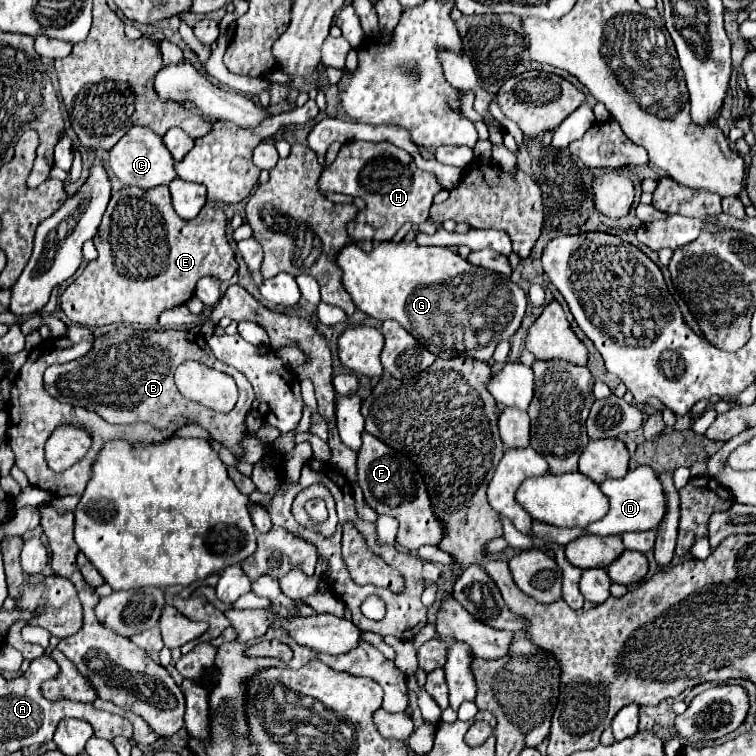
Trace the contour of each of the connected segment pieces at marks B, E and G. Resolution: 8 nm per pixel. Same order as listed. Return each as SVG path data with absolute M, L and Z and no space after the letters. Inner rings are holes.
M130 326L110 330L106 336L94 340L94 346L86 356L68 364L50 366L44 374L46 392L60 402L84 406L100 414L104 420L108 420L108 424L132 424L136 420L144 420L156 428L166 428L176 416L188 416L206 428L214 440L228 448L236 462L240 462L244 456L240 442L248 434L244 420L252 408L254 390L244 374L214 358L206 346L206 340L202 340L202 348L196 340L202 338L192 336L186 330L134 330ZM188 360L202 362L214 370L226 370L226 374L234 378L239 392L234 412L220 414L210 408L202 408L200 404L192 404L190 400L186 404L186 398L174 384L174 370Z
M126 186L112 194L110 204L104 212L104 218L100 222L100 232L96 232L96 236L94 236L98 260L86 264L82 276L78 276L64 290L64 294L60 296L60 308L72 322L88 326L88 328L130 323L154 328L158 324L158 316L164 310L182 306L194 296L194 286L200 278L214 276L224 282L236 274L238 262L228 244L226 226L228 226L228 220L226 220L224 210L220 210L212 204L206 204L202 208L202 212L192 220L180 218L172 208L168 186L156 186L152 190L140 190L136 186ZM144 256L148 256L146 264L150 266L150 274L144 274L146 272L144 262L140 266L138 258L144 258Z
M382 242L374 244L370 252L364 252L358 244L346 244L338 256L336 266L342 270L344 290L350 294L354 306L374 320L396 320L406 328L426 350L438 358L472 356L488 362L500 340L508 340L520 328L526 294L498 272L488 272L468 264L462 256L442 246L420 246L416 242Z

